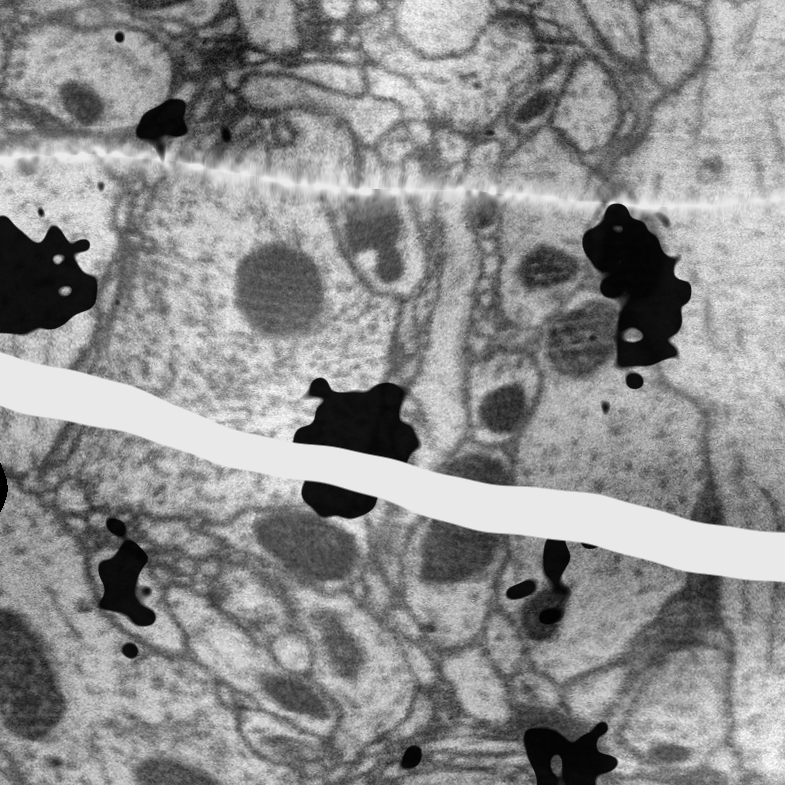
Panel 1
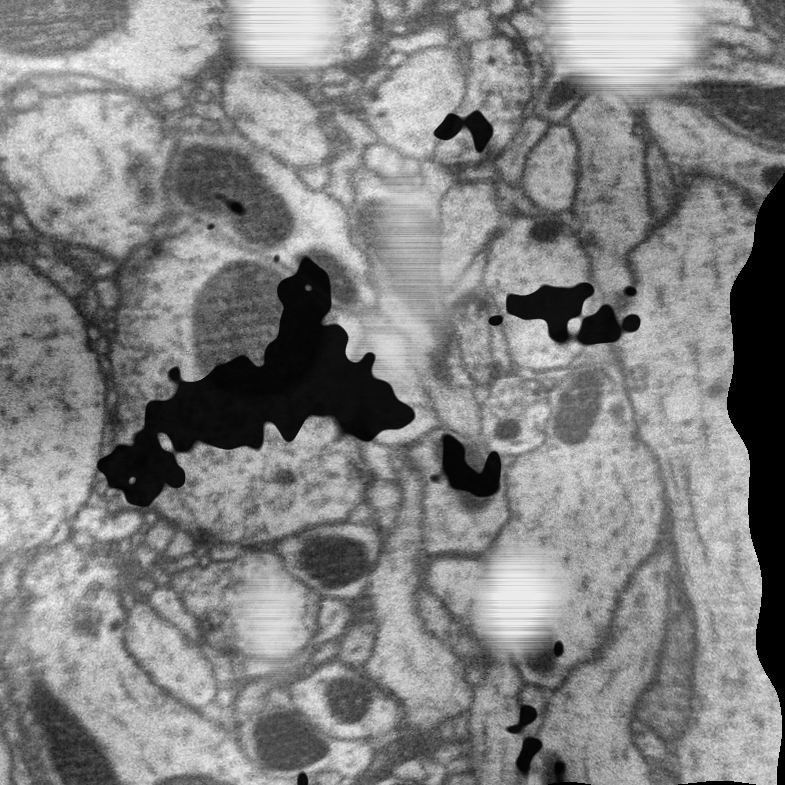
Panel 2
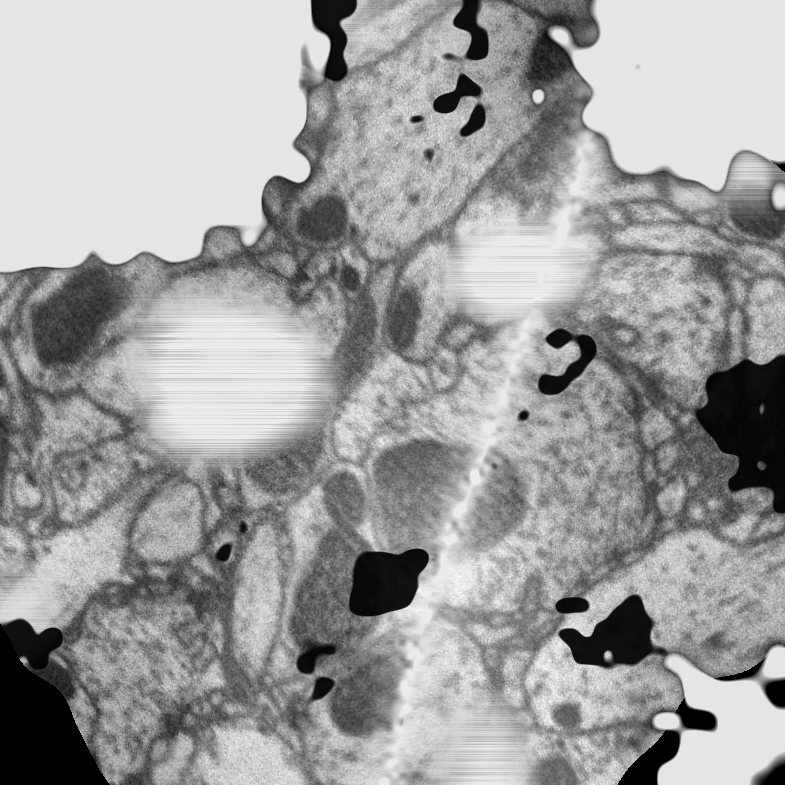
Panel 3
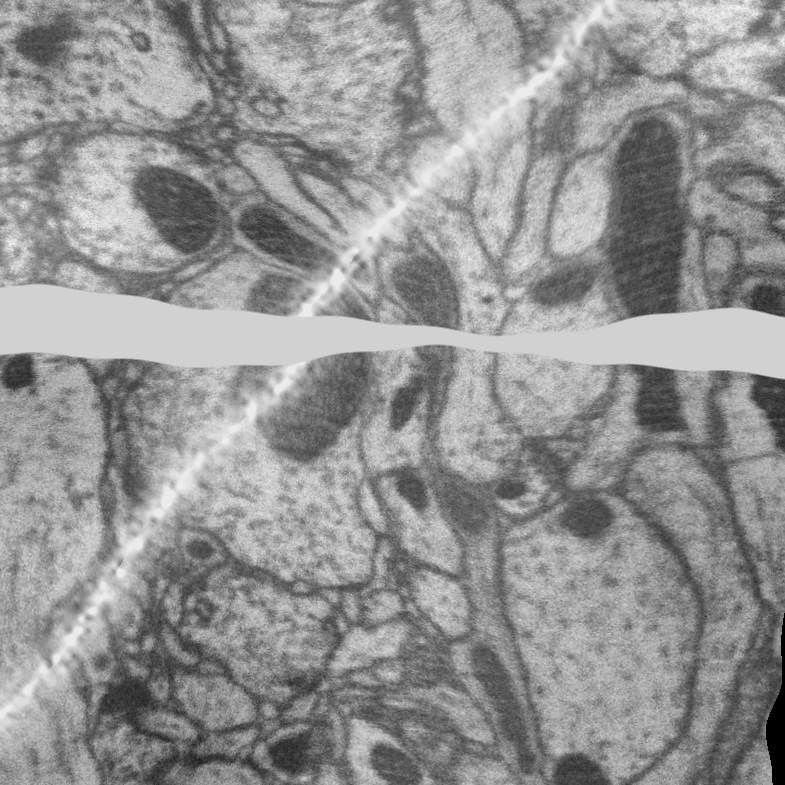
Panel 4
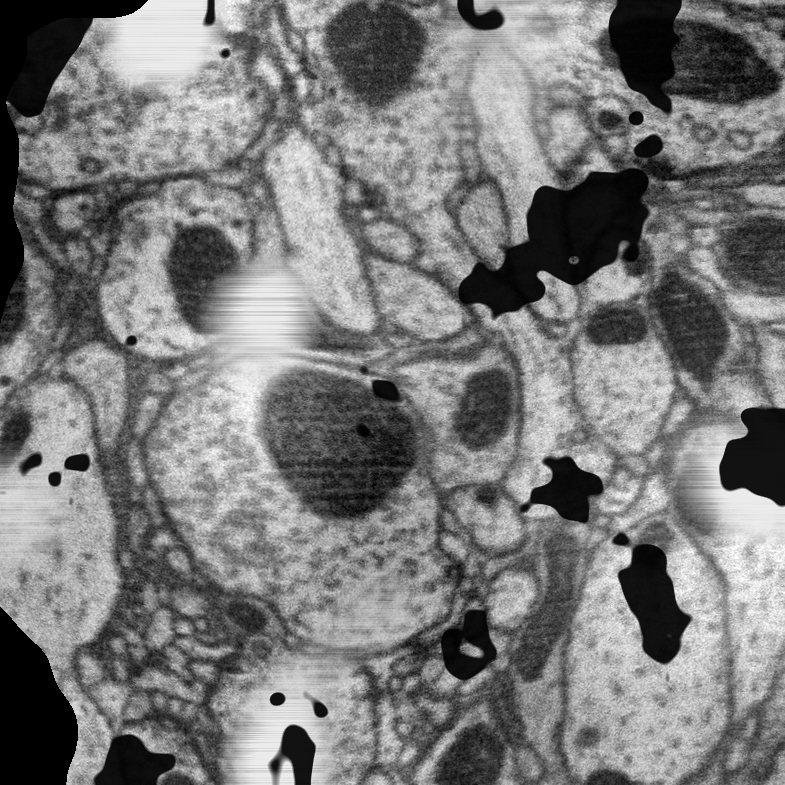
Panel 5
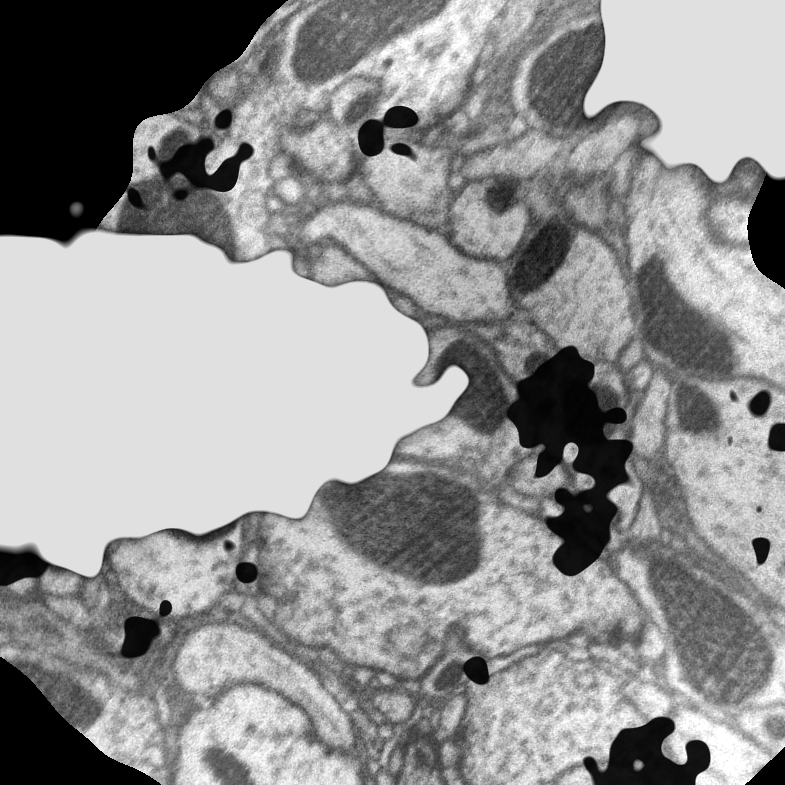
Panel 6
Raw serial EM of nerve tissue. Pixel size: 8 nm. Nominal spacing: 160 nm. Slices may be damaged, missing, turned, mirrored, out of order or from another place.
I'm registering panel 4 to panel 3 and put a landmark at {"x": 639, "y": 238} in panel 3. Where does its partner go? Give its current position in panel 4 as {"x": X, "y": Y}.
{"x": 343, "y": 660}

